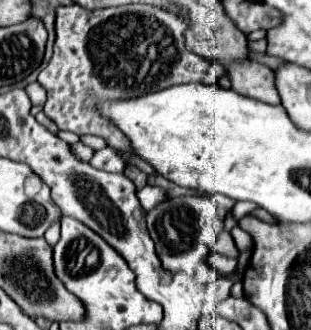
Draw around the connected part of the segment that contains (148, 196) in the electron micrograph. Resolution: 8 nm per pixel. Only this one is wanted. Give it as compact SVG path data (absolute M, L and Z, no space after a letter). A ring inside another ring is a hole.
M146 185L144 189L140 189L138 197L140 197L142 207L144 207L146 211L150 211L154 205L158 205L160 201L166 199L166 193L164 193L160 187L150 187L150 185Z

